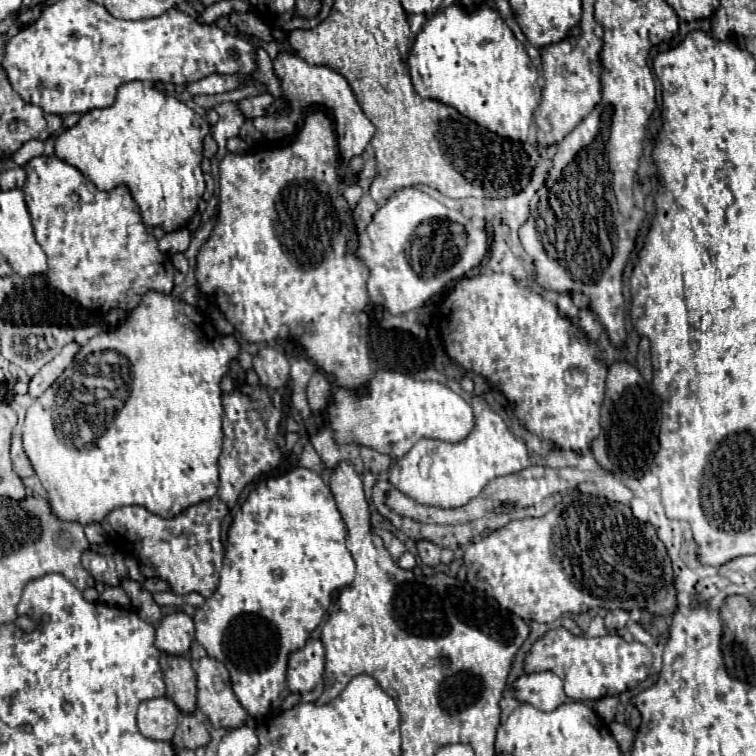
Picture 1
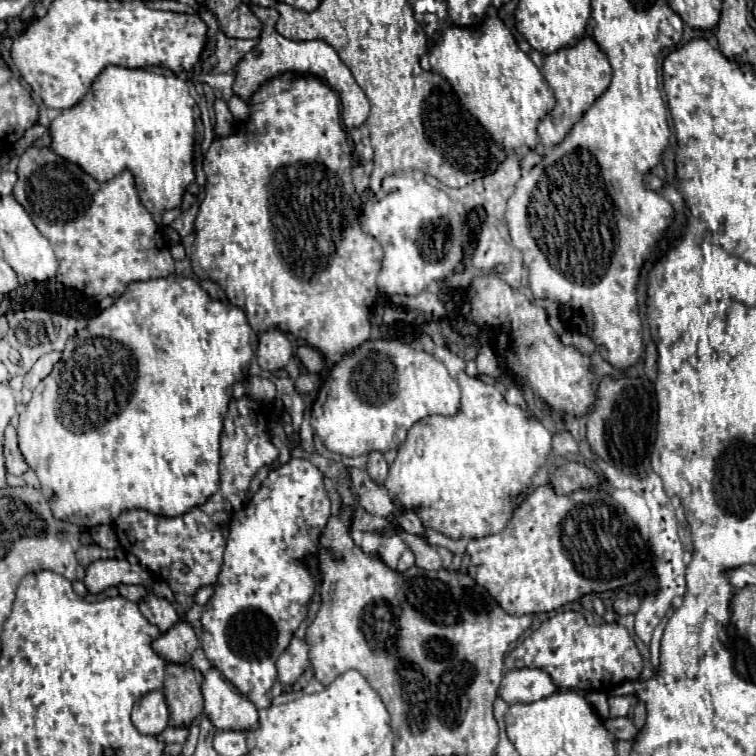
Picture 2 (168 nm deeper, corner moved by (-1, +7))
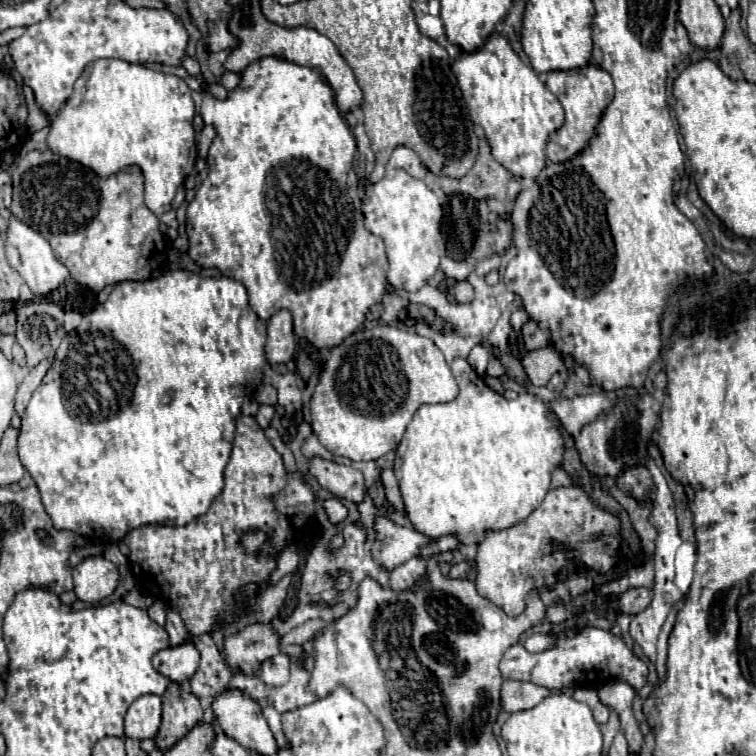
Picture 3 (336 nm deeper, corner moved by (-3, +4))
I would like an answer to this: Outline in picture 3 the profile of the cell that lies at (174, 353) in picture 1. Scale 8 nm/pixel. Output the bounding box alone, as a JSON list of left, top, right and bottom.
[19,270,267,542]

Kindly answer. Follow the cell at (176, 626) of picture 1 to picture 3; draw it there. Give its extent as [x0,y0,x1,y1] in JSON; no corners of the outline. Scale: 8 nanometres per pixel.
[153,640,199,682]

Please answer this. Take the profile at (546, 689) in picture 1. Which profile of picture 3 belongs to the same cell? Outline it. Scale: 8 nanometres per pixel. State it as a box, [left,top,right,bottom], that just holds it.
[501,680,551,712]

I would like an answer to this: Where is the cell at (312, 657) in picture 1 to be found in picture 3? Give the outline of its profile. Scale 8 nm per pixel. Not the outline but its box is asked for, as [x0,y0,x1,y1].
[259,652,291,686]

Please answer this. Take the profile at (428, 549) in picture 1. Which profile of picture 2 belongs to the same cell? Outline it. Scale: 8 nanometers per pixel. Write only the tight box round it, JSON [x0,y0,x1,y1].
[397,509,425,535]

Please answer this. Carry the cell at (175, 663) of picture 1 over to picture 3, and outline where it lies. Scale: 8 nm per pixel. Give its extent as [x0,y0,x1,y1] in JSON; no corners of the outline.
[155,682,203,750]

